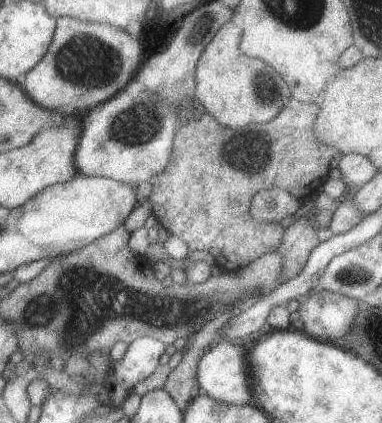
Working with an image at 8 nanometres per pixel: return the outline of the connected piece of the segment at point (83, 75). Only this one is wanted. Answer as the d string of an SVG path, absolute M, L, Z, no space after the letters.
M71 16L58 18L55 45L43 61L25 76L21 85L25 91L51 112L77 112L87 114L94 107L116 97L131 81L137 79L145 61L145 47L129 31L103 22L86 22Z

